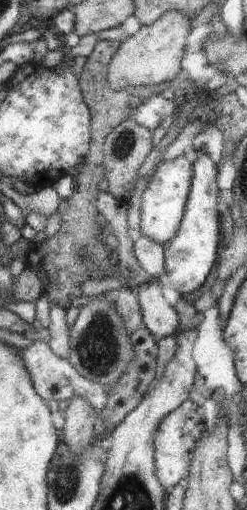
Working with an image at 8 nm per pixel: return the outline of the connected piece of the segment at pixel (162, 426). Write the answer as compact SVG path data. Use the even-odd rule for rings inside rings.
M186 400L173 413L163 417L163 421L159 423L159 429L157 429L155 441L153 441L153 445L155 445L154 461L157 478L165 490L186 482L191 453L195 451L195 445L206 429L205 421L202 407Z

